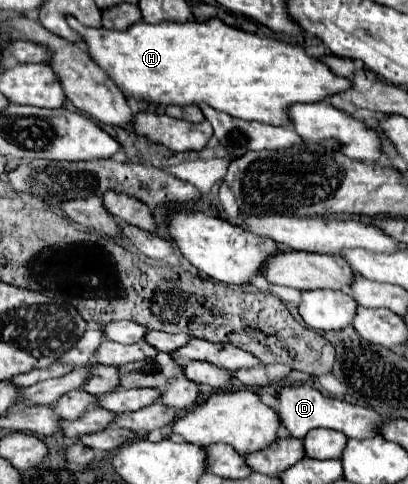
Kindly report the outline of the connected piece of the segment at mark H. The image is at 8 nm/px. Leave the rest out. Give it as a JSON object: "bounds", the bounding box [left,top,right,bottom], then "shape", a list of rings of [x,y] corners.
{"bounds":[65,16,351,124],"shape":[[[65,16],[67,24],[81,34],[89,56],[103,68],[129,102],[159,106],[209,104],[211,108],[243,120],[265,124],[289,124],[287,108],[293,102],[319,102],[351,86],[347,78],[335,76],[319,60],[309,58],[303,46],[265,40],[227,26],[219,18],[205,22],[139,22],[127,30],[89,28]]]}

